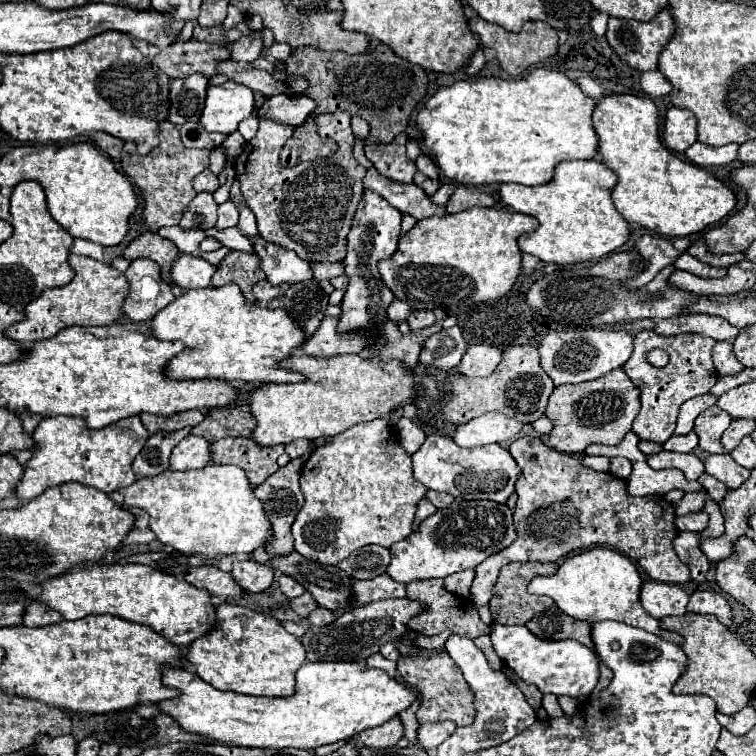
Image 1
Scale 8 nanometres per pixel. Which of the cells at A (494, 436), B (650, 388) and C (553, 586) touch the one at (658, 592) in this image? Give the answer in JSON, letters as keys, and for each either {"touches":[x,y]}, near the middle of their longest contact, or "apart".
{"A":"apart","B":"apart","C":{"touches":[642,606]}}

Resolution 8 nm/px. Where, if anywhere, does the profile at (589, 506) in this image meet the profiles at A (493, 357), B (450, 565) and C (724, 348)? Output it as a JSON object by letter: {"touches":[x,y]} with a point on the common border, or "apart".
{"A":"apart","B":{"touches":[503,548]},"C":"apart"}

